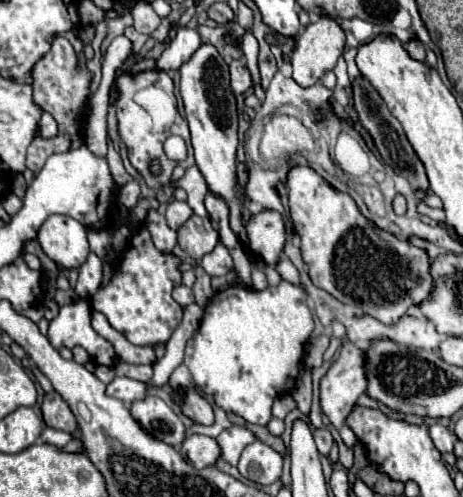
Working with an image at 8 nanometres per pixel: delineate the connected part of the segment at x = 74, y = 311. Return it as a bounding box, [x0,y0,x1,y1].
[48,298,116,364]

